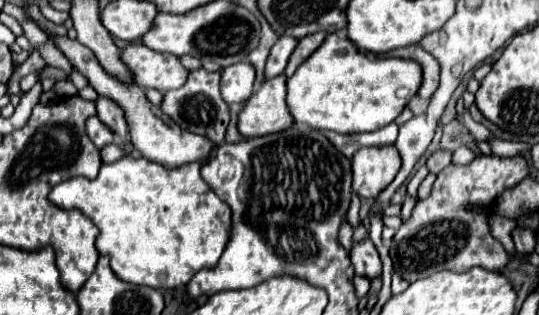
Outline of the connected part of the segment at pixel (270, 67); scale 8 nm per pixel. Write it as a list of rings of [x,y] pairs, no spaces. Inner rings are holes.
[[[278,38],[278,42],[274,44],[274,48],[270,50],[270,56],[266,60],[266,68],[264,68],[264,80],[268,78],[274,78],[274,76],[280,76],[286,68],[286,62],[292,54],[296,46],[296,40],[294,38]]]

